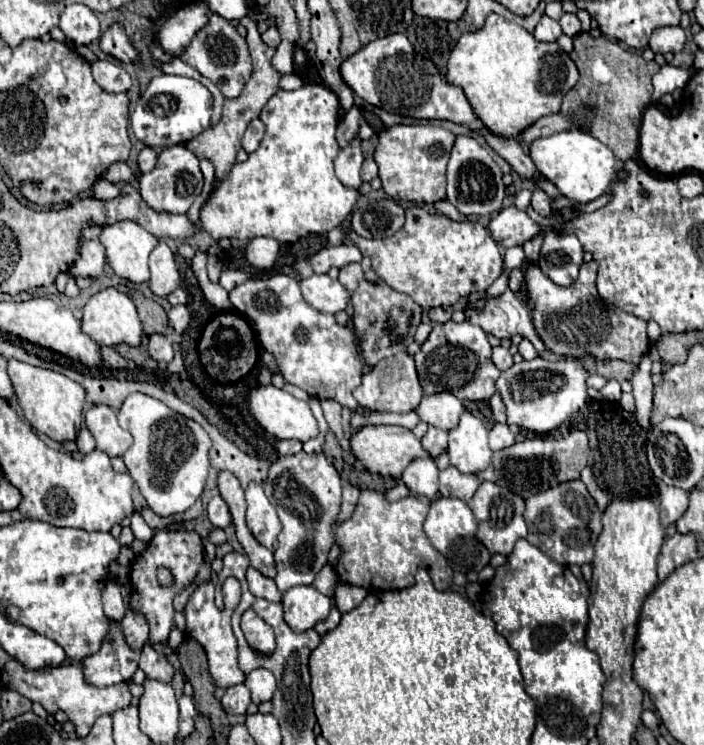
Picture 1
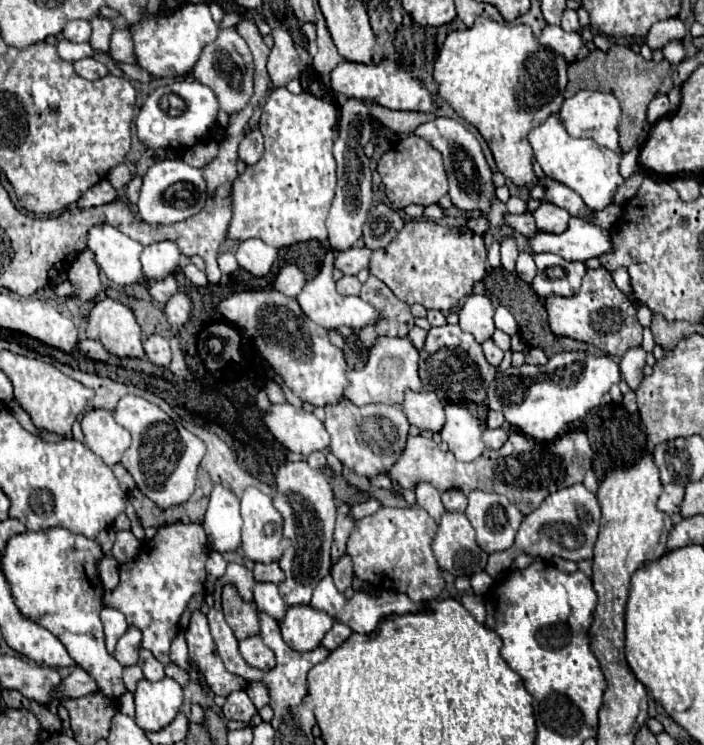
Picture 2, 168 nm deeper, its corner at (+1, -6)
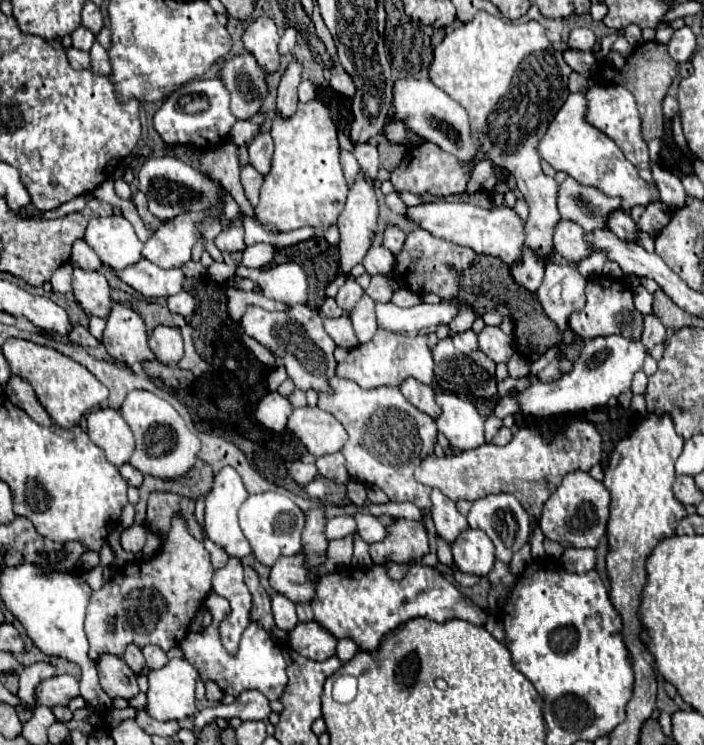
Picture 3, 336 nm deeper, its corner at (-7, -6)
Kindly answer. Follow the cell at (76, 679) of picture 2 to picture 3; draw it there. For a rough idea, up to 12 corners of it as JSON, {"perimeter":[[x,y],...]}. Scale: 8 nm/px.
{"perimeter":[[62,674],[36,686],[38,706],[66,706],[78,680]]}

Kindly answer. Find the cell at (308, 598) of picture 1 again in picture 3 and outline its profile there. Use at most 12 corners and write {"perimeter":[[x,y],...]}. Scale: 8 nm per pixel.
{"perimeter":[[316,622],[298,624],[288,644],[304,658],[328,660],[336,638]]}

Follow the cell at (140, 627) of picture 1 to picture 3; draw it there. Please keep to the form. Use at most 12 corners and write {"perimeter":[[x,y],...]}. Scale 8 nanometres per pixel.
{"perimeter":[[128,646],[124,660],[138,674],[146,662],[138,646]]}

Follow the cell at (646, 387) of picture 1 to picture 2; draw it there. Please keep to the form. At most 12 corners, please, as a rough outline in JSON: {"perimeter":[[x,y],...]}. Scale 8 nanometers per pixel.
{"perimeter":[[628,350],[620,360],[622,380],[638,390],[644,378],[646,352]]}

